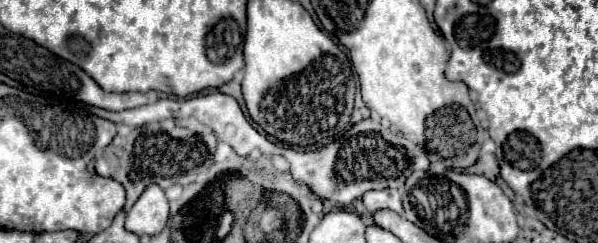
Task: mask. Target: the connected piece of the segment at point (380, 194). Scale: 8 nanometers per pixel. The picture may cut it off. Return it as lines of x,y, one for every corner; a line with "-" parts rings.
385,188
385,190
369,190
363,194
363,204
369,212
375,212
377,208
389,208
393,212
403,212
401,206
401,194
393,188

